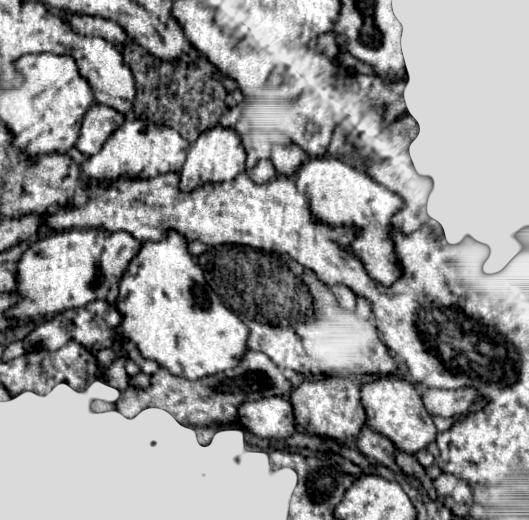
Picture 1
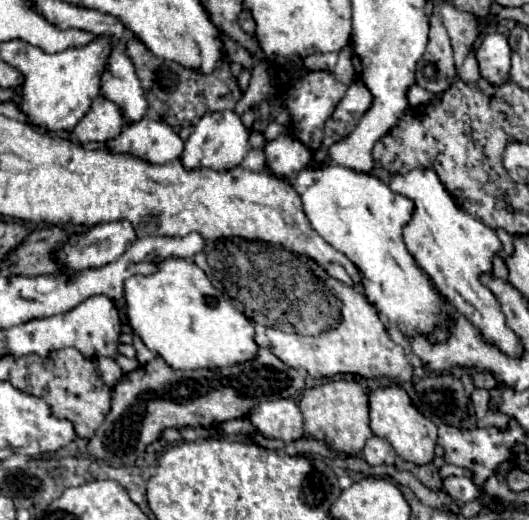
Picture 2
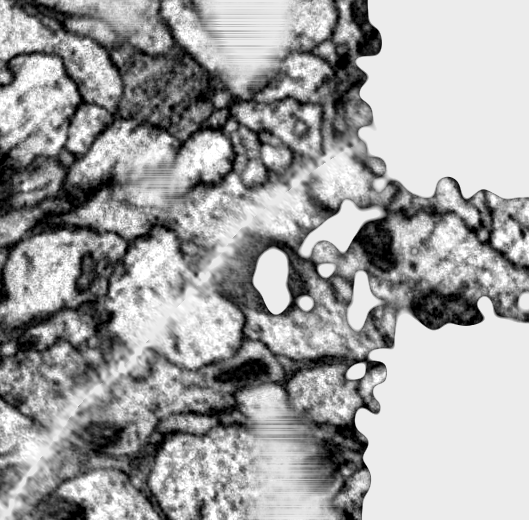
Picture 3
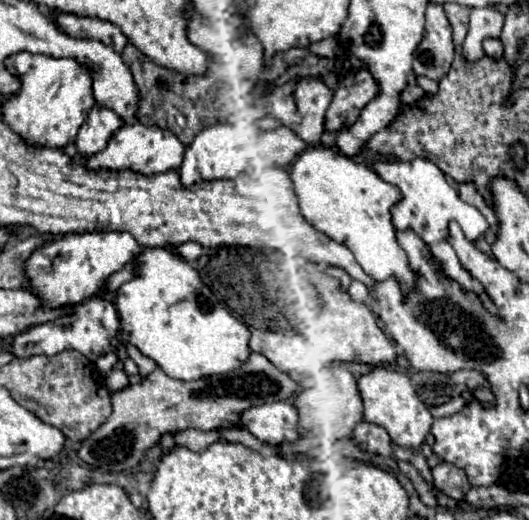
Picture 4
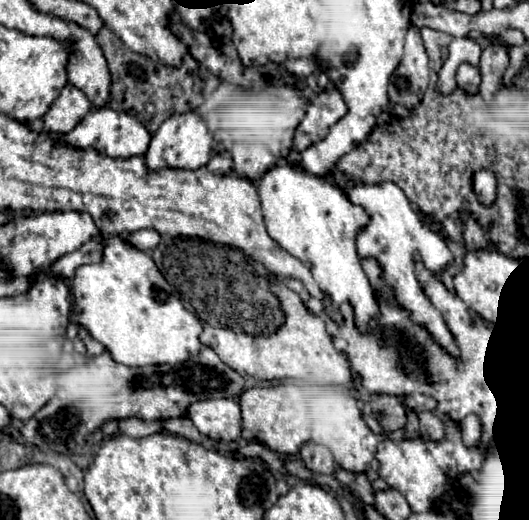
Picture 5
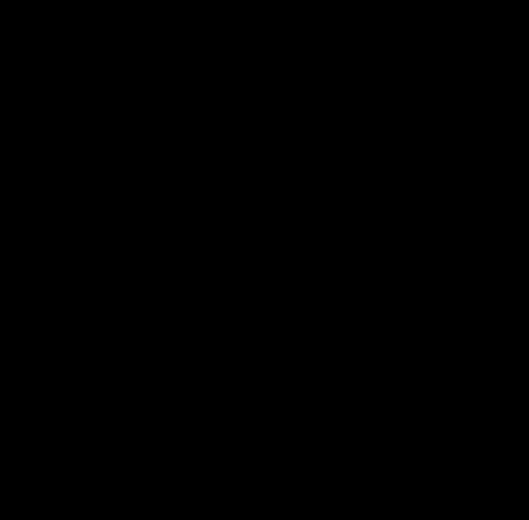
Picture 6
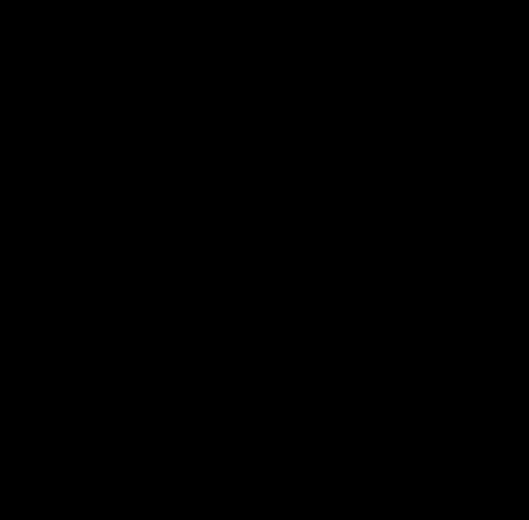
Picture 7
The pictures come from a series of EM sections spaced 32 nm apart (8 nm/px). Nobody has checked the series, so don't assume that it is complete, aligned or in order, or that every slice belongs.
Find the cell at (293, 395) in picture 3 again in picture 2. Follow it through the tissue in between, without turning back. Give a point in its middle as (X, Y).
(337, 413)

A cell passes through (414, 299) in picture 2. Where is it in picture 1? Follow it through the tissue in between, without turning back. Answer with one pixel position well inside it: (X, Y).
(341, 196)

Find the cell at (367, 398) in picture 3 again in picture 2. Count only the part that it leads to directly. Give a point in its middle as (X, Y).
(392, 413)

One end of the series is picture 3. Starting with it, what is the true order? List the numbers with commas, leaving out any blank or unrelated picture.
3, 1, 4, 5, 2

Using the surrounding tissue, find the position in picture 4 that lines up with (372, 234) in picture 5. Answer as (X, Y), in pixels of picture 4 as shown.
(410, 211)

